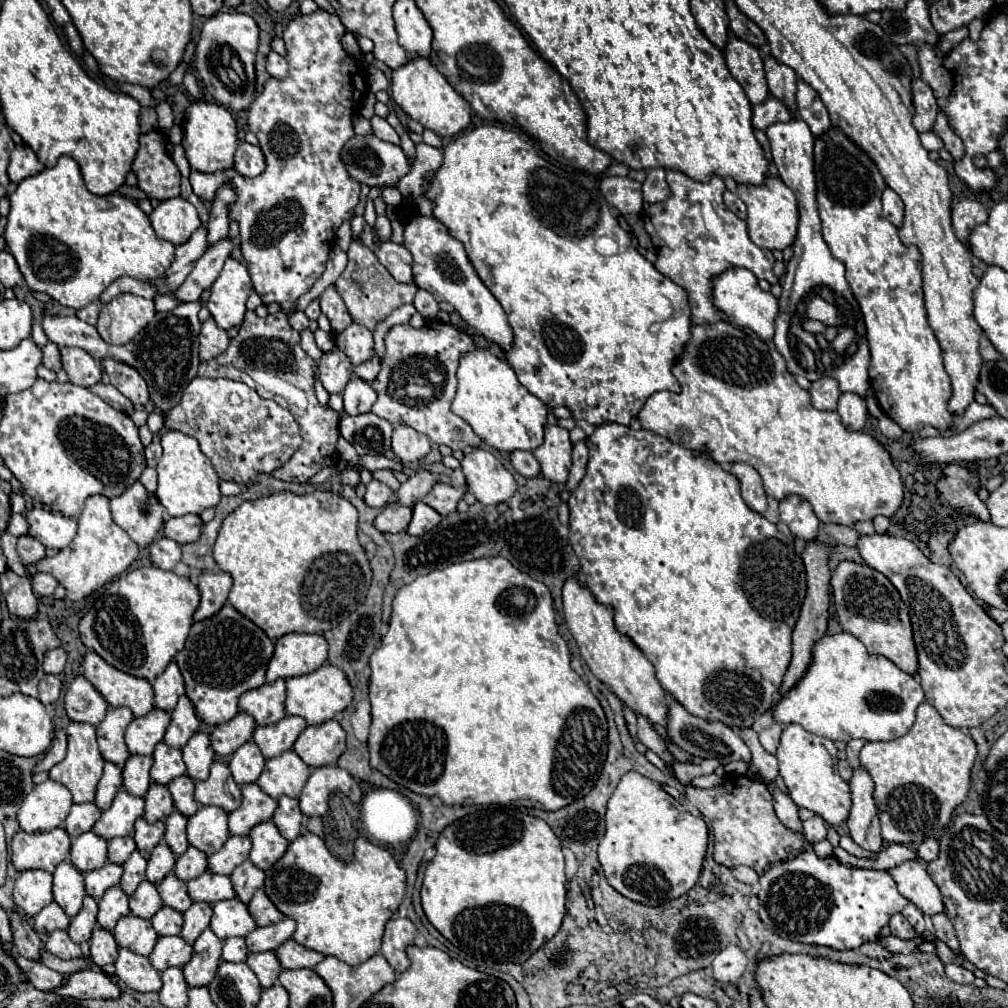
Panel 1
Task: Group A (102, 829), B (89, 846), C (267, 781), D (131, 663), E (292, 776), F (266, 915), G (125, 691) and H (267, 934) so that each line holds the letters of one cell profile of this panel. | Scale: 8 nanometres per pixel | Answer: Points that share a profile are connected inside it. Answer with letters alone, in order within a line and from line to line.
A
B
C E
D
F
G
H

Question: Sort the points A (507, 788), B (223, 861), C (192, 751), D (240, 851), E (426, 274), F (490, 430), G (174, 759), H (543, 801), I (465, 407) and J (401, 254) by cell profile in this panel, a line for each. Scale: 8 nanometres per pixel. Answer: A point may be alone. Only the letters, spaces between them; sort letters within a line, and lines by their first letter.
A H
B D
C
E
F I
G
J

